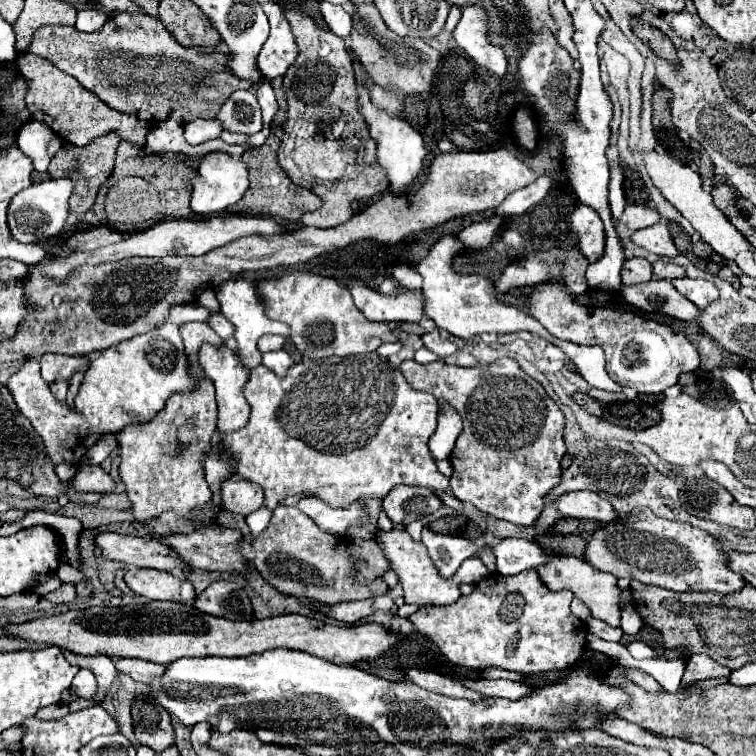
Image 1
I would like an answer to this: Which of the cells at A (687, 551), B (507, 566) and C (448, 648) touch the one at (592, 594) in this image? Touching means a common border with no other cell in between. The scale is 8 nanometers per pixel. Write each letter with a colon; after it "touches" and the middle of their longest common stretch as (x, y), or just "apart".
A: touches (600, 569)
B: touches (544, 565)
C: touches (551, 589)

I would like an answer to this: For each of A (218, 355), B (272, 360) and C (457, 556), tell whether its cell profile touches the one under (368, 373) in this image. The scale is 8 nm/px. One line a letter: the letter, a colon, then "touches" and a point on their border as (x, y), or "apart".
A: touches (247, 406)
B: touches (277, 372)
C: touches (434, 564)

